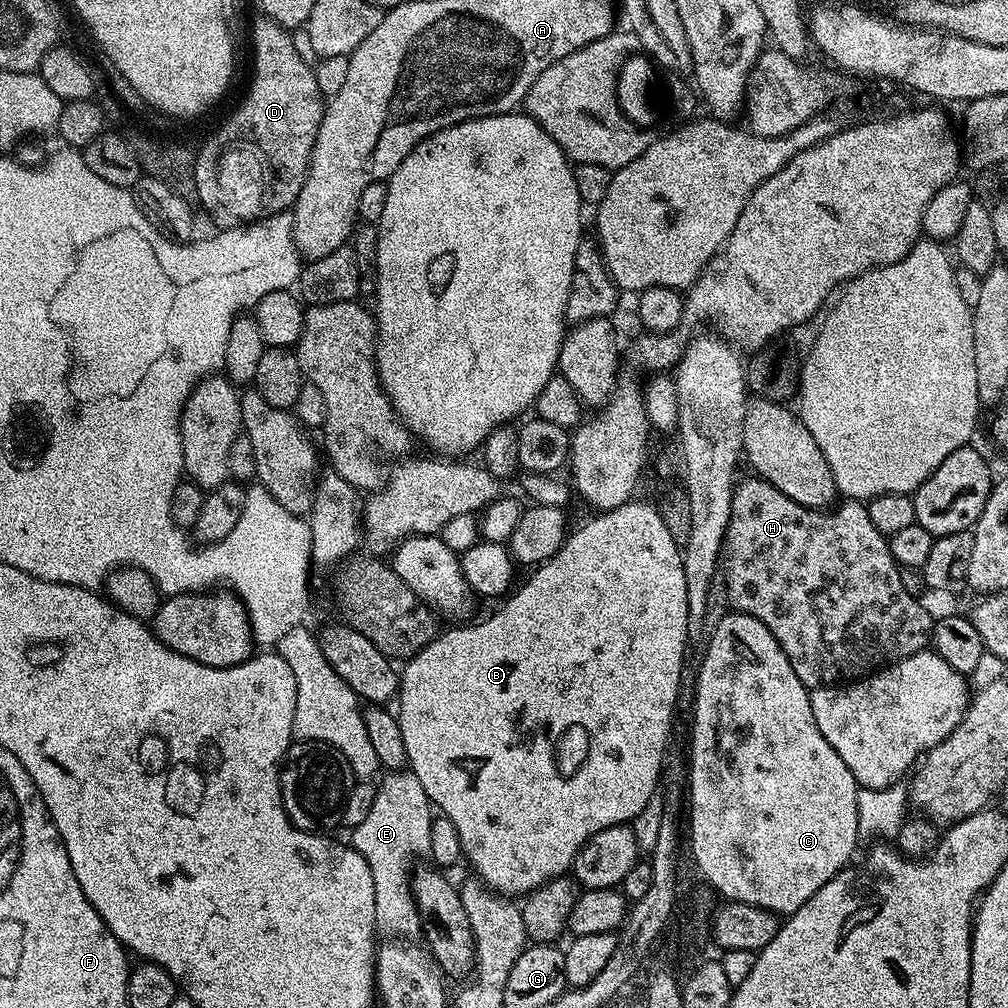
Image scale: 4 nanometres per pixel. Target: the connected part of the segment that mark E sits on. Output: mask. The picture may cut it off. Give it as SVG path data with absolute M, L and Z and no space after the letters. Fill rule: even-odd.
M410 770L389 771L384 781L379 781L376 789L376 797L374 798L374 806L370 806L370 814L366 814L366 818L362 818L362 822L358 822L356 828L351 829L350 843L353 848L358 850L358 854L362 854L362 858L366 858L366 862L370 866L370 875L374 877L374 914L376 915L376 926L381 933L387 934L392 938L416 938L421 935L422 929L420 926L420 915L416 909L416 903L412 897L412 878L411 875L414 871L414 865L417 863L416 856L422 858L428 856L428 847L430 846L430 826L434 819L434 805L428 799L426 790L422 790L422 782L418 782L418 778Z

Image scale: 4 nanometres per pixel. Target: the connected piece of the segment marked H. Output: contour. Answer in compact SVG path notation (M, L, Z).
M741 479L732 490L728 561L722 564L724 595L735 611L758 618L774 634L805 688L840 686L929 647L934 616L904 585L902 569L890 554L888 537L870 522L867 503L845 499L831 510L807 508L794 498L786 498L770 482L751 479Z

